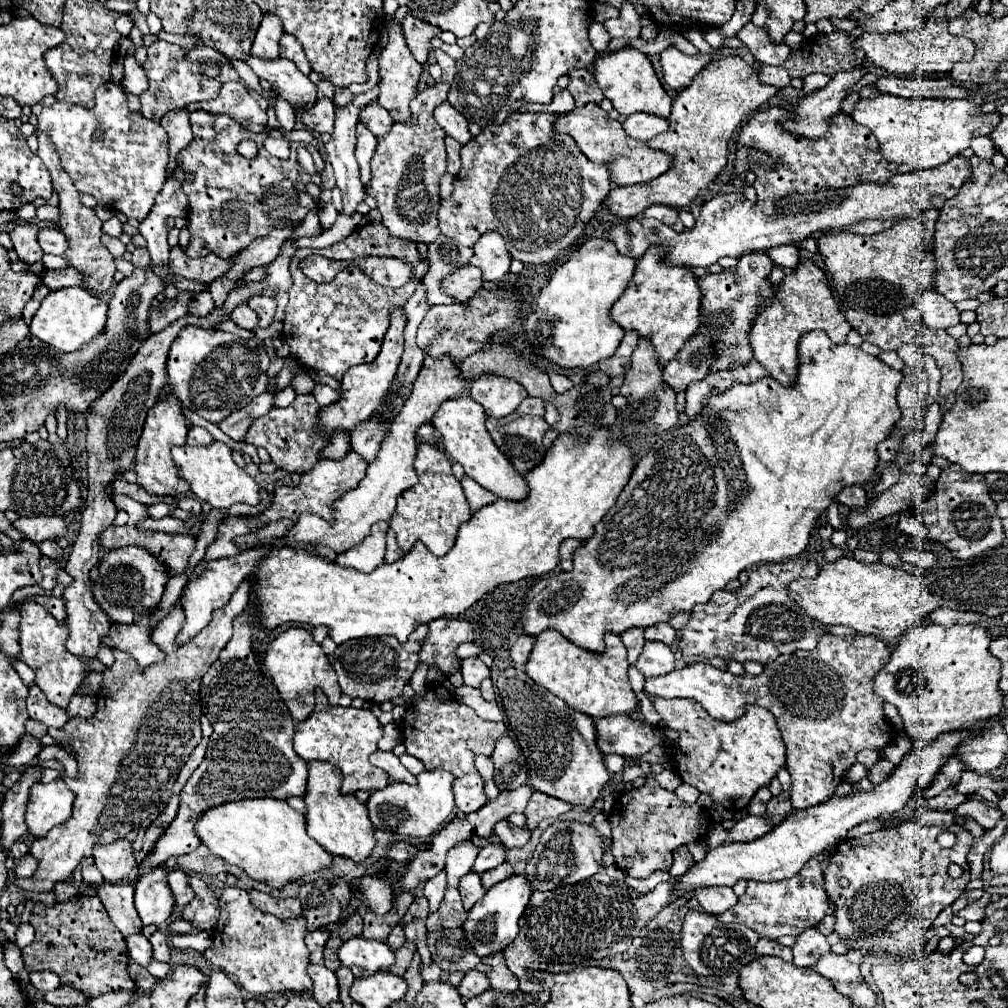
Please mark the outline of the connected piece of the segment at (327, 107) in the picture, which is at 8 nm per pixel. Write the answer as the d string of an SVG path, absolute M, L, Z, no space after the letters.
M318 100L308 112L302 114L302 122L316 132L334 132L334 102Z

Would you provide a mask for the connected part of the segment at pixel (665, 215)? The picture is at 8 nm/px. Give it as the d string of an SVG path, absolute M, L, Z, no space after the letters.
M654 204L654 206L650 206L650 208L644 212L644 216L650 216L650 218L660 220L662 224L670 226L670 228L676 230L676 232L684 232L684 224L682 224L680 218L678 218L678 210L670 208L670 206L658 206L658 204Z

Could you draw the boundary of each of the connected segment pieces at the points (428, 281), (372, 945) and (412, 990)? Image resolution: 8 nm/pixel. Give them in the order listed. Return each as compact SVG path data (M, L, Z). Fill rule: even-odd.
M440 236L432 244L428 244L430 270L422 278L422 284L426 286L426 298L428 298L430 306L458 302L456 298L450 298L444 290L440 290L442 278L446 278L446 274L452 274L454 270L466 266L470 258L472 258L472 248L456 244L446 236Z
M362 936L346 940L338 948L338 958L354 972L356 978L374 974L394 964L394 952L386 942L366 940Z
M418 952L414 954L414 960L412 960L410 968L406 970L404 978L406 978L406 982L408 982L408 992L406 992L404 1000L406 1000L406 1002L410 1002L410 1004L414 1004L414 998L416 998L418 990L420 990L420 988L422 988L422 984L424 984L422 974L420 974L420 956L418 956Z

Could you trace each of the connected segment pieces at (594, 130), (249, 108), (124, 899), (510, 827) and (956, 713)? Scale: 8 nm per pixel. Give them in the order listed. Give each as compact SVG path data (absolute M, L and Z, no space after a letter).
M586 104L584 108L562 114L556 120L554 130L570 134L590 162L594 162L594 164L612 162L610 164L610 180L618 186L650 182L650 180L662 176L672 166L672 158L668 154L656 152L646 142L638 142L638 140L630 138L624 132L622 124L618 120L612 120L598 104Z
M228 82L226 86L222 86L220 94L210 102L202 102L200 106L190 104L190 110L196 108L204 108L212 114L228 114L238 124L242 122L254 122L262 126L266 124L266 112L258 106L258 102L248 94L244 84L240 82Z
M102 884L98 888L98 898L102 900L106 912L110 914L116 928L128 936L142 930L142 920L134 908L134 886L132 884Z
M500 820L494 826L494 834L498 834L498 838L502 840L502 844L506 848L514 848L514 846L524 846L530 840L530 832L522 830L514 824L510 824L508 820Z
M918 624L900 636L890 662L874 678L874 692L898 708L906 734L916 742L928 744L942 732L976 728L978 722L998 716L1004 708L998 688L1002 664L990 654L990 642L990 632L978 624L954 624L952 628Z

